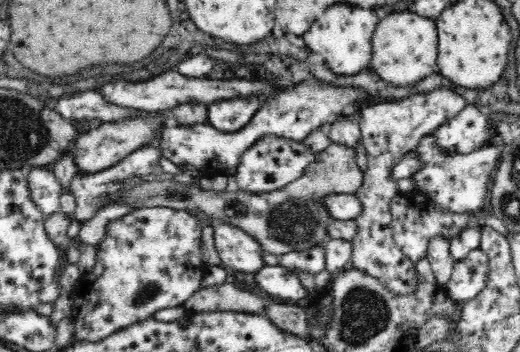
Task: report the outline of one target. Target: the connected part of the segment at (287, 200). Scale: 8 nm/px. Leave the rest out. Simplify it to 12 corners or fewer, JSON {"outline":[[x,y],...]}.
{"outline":[[332,143],[272,192],[204,190],[163,170],[131,177],[98,210],[166,207],[241,228],[281,255],[328,239],[324,194],[363,182]]}

